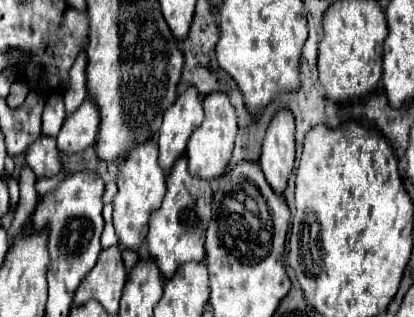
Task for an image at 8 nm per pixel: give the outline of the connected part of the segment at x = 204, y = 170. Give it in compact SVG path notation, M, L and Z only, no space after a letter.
M225 93L207 95L203 99L203 111L205 111L205 121L201 123L199 129L193 131L193 135L189 139L189 153L185 153L185 155L189 161L191 175L201 177L201 179L215 179L215 177L223 175L229 165L233 141L235 141L235 133L237 133L237 117L235 117L235 109Z

